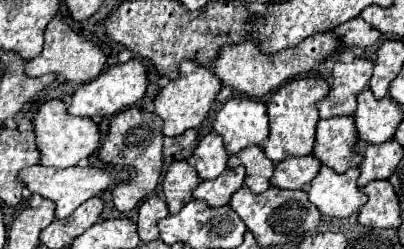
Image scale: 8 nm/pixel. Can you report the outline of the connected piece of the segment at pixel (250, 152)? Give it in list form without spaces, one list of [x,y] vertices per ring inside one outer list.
[[[256,145],[242,149],[236,155],[228,157],[228,167],[236,167],[236,165],[244,165],[246,169],[246,177],[244,183],[252,193],[264,193],[270,187],[270,177],[274,173],[274,163],[264,155],[264,151]]]

